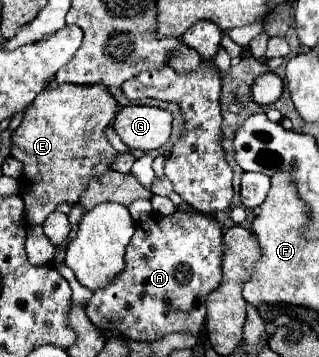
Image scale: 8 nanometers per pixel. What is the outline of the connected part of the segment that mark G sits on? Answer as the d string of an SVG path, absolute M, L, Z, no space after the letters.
M124 106L112 126L130 148L148 152L168 142L172 112L154 106Z

